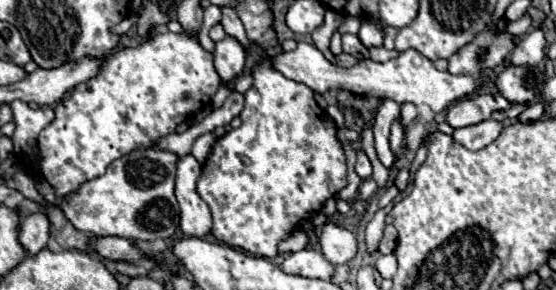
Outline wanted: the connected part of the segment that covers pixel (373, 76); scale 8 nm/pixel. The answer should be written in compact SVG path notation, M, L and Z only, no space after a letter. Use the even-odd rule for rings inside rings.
M298 42L296 50L276 54L272 58L270 66L294 82L304 82L308 88L312 88L314 92L320 92L320 94L324 94L328 90L344 88L354 94L364 94L364 96L372 94L378 98L390 98L398 104L404 104L404 102L412 102L416 106L426 104L434 112L444 112L454 102L458 102L466 96L472 96L478 90L476 78L440 72L426 56L422 56L420 52L414 52L414 50L406 50L400 54L400 58L388 60L386 64L380 64L374 60L360 60L352 68L340 68L340 66L330 64L322 56L322 52L318 48L314 48L314 44Z

